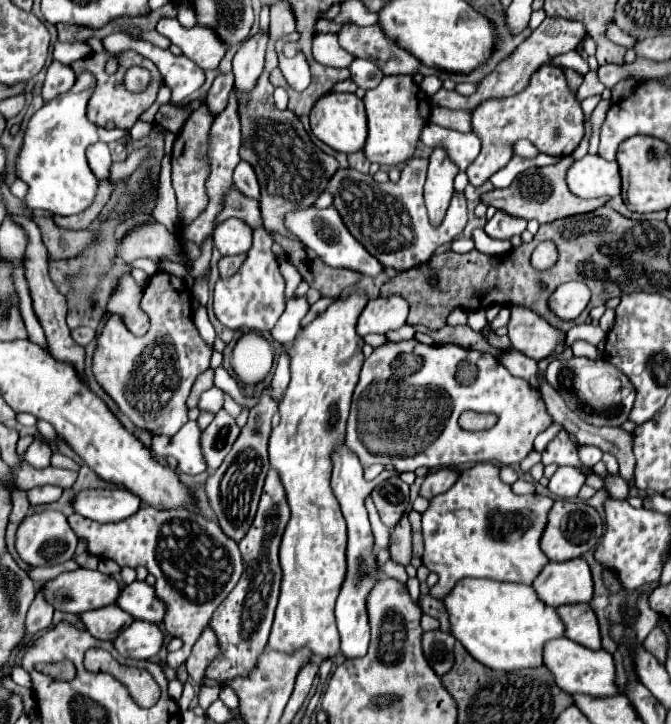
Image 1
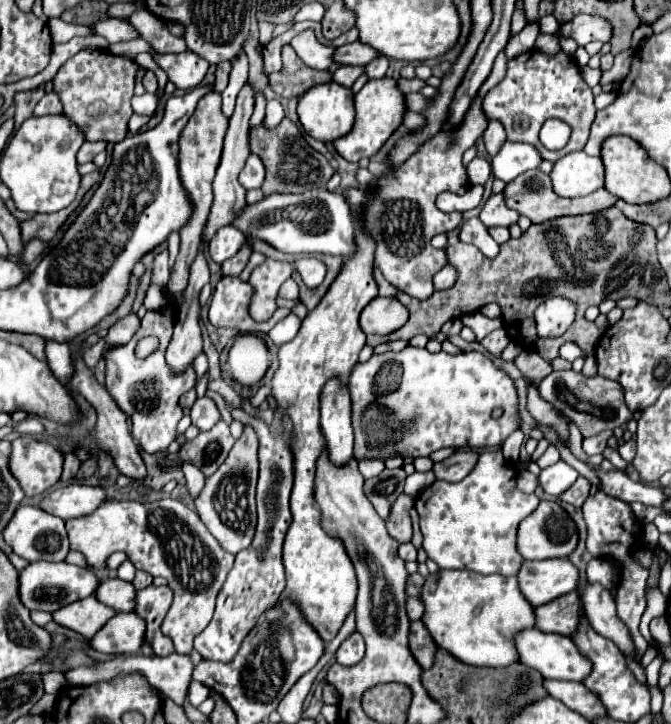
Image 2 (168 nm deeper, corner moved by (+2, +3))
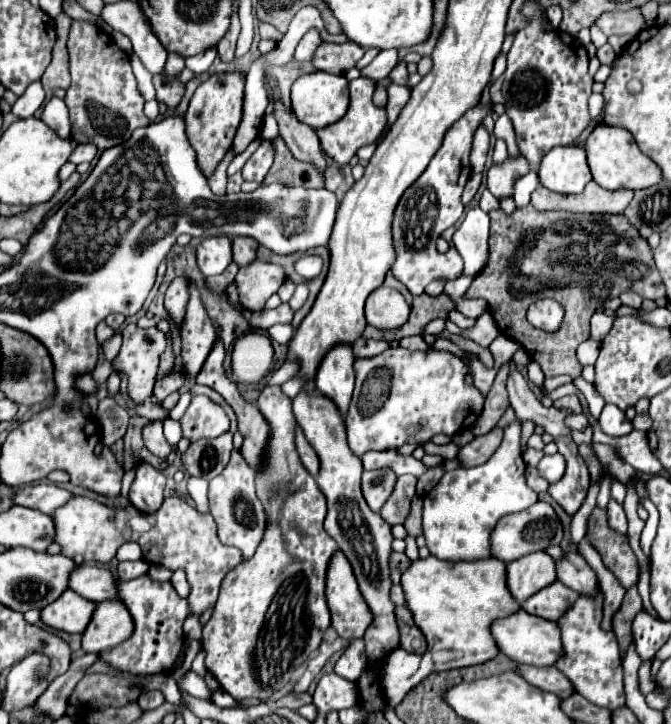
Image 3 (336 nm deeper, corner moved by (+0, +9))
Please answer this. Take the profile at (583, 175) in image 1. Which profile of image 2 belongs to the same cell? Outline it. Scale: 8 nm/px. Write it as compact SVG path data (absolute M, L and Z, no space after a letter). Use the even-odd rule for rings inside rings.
M578 150L578 152L570 152L564 158L560 158L552 172L550 172L552 184L554 184L554 192L562 198L578 198L578 196L588 196L592 192L596 192L598 188L604 188L604 168L602 168L602 158L598 156L588 156L586 152Z

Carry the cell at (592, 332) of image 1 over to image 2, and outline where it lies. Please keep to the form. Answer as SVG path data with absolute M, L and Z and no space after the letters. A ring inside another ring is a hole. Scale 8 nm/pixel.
M566 342L566 344L562 344L562 348L560 348L560 356L566 358L566 360L570 360L570 362L574 362L578 356L582 356L582 350L580 350L580 346L574 344L574 342Z

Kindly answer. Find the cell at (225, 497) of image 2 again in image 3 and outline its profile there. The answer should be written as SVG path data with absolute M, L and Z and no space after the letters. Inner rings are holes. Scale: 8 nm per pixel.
M232 452L232 458L228 462L228 466L224 468L222 474L218 474L212 482L210 482L210 514L218 526L218 538L220 542L224 542L226 546L234 546L240 548L242 558L248 560L254 556L264 528L266 528L266 520L264 520L264 510L260 500L256 498L254 492L254 478L256 478L256 470L252 470L246 460L240 456L240 452Z

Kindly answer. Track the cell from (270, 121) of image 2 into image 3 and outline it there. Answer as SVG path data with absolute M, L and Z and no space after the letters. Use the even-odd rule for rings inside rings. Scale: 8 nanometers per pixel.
M272 114L264 116L264 122L262 122L262 128L260 128L260 138L268 138L268 140L274 140L278 136L278 124L274 120Z

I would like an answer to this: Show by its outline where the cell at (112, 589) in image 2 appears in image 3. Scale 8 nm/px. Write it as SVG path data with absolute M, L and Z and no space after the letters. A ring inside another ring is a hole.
M80 564L72 578L68 578L68 588L92 602L112 600L116 596L116 580L104 566Z

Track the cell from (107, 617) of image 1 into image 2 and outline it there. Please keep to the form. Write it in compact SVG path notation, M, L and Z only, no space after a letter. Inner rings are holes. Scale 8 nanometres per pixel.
M88 596L54 612L54 620L60 626L80 632L86 640L90 640L102 628L102 624L106 624L106 620L110 620L114 614L116 612L112 608L106 608L94 596Z

